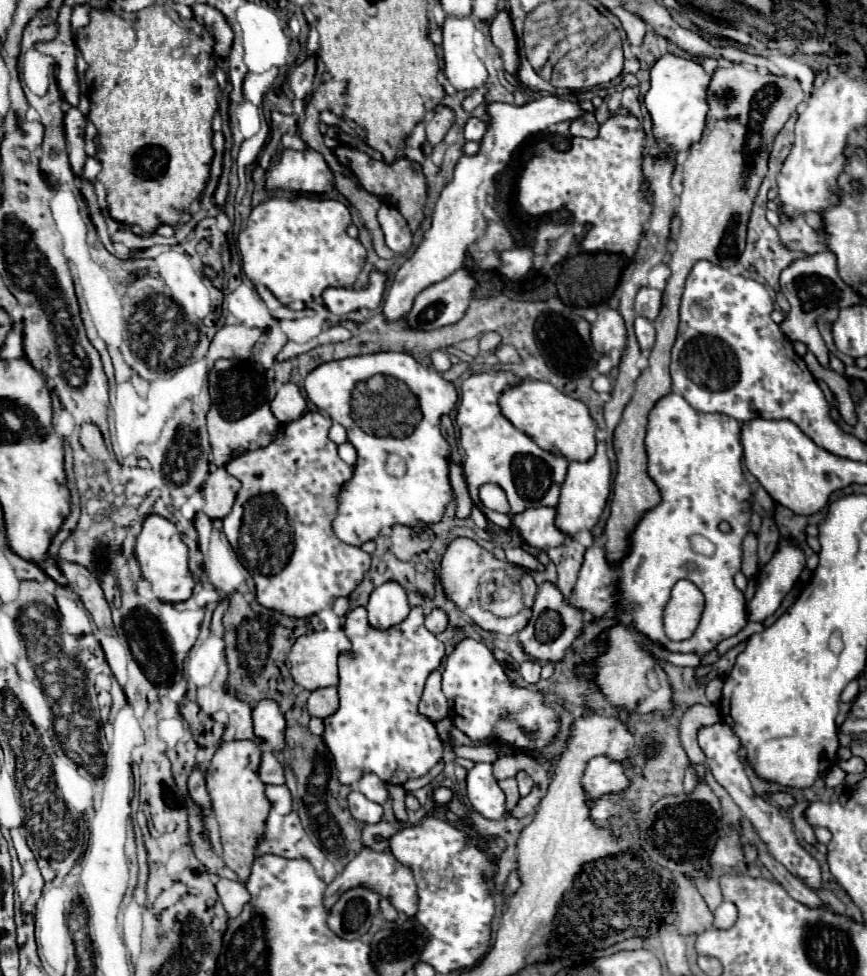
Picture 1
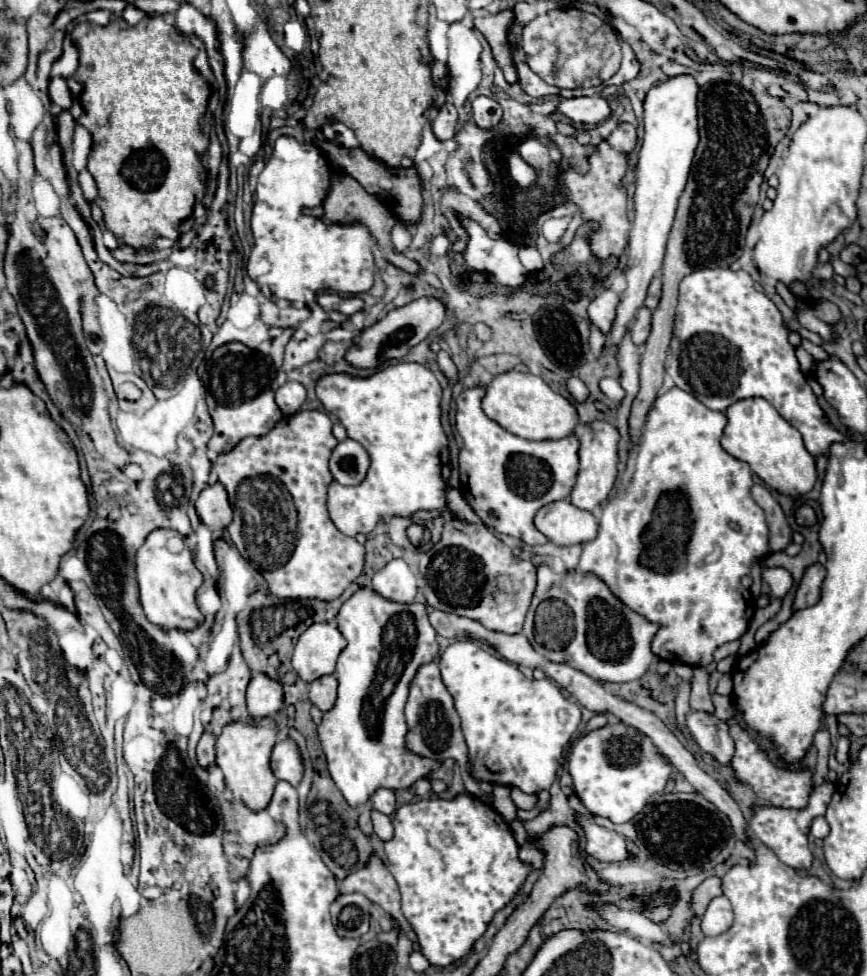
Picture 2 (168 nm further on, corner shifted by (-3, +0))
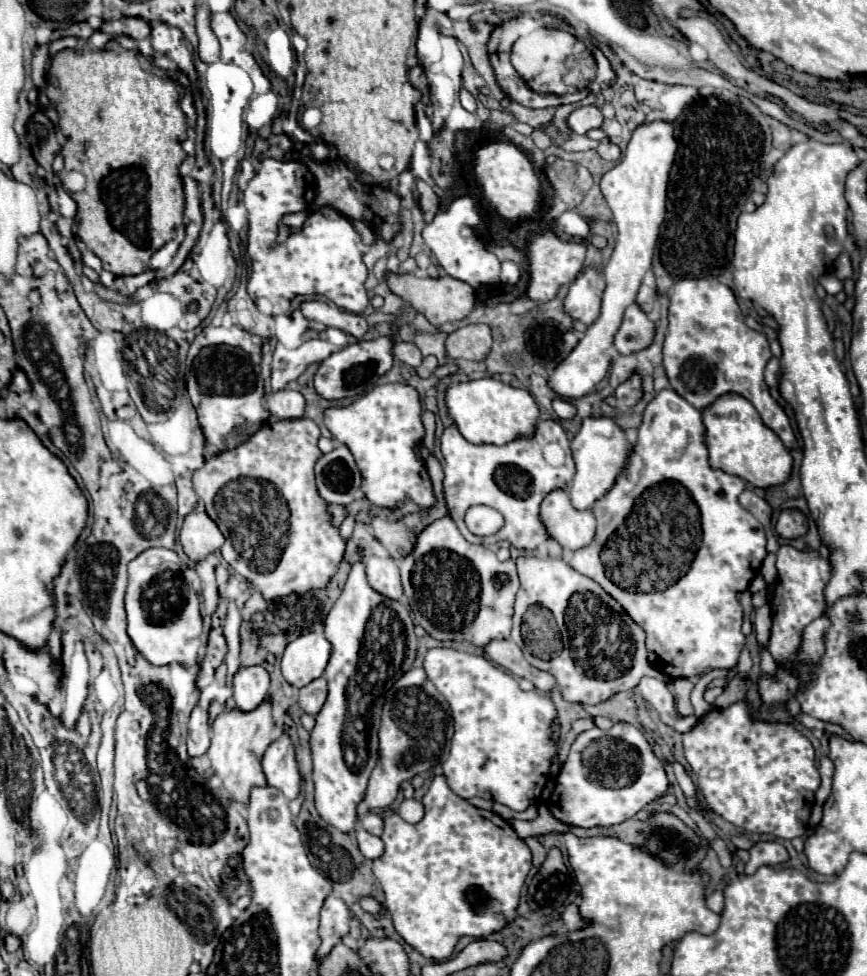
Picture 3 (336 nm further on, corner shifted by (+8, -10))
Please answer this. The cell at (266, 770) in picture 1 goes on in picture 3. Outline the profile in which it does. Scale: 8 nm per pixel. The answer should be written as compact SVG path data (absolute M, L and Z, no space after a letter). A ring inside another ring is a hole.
M281 735L277 741L273 741L267 747L263 755L263 771L265 771L267 783L271 787L281 789L289 801L293 801L299 795L301 775L299 775L295 749L289 735Z

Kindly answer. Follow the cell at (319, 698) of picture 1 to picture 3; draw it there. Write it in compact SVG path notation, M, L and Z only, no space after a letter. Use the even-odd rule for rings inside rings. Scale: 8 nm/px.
M319 677L315 681L311 681L309 685L305 685L299 691L299 707L309 713L309 715L317 715L323 707L327 699L327 681L325 677Z

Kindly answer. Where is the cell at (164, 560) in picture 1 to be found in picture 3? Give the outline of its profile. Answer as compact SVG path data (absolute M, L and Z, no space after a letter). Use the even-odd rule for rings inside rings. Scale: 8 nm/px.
M153 547L143 551L137 559L129 563L129 585L125 593L127 611L127 635L135 649L151 665L171 665L179 663L183 667L195 665L201 653L201 613L199 597L185 583L183 573L167 573L165 565L179 563L175 551Z

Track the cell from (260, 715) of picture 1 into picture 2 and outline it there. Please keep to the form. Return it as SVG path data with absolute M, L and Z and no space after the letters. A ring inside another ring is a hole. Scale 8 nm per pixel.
M262 673L252 677L246 691L246 701L248 701L248 713L254 719L276 717L284 709L284 693L280 683Z

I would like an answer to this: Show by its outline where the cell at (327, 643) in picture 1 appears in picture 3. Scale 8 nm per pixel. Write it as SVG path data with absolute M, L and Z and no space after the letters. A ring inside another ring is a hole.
M305 633L287 645L281 659L283 677L295 687L305 687L323 675L329 655L331 643L323 633Z

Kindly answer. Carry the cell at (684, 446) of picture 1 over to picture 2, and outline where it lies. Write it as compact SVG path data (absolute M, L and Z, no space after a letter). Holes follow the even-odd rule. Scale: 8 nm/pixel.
M672 387L670 391L666 391L664 395L660 395L654 403L654 407L650 409L648 413L648 421L646 421L646 431L644 431L644 441L640 443L640 449L638 449L638 457L636 457L636 471L624 491L622 497L616 497L612 499L598 523L600 523L600 529L598 529L598 535L596 539L584 543L584 549L582 549L582 557L580 557L580 563L578 563L578 571L580 573L592 573L596 575L600 581L606 583L606 587L612 591L614 597L618 597L628 609L636 611L638 615L646 617L650 623L656 623L660 625L654 641L652 641L652 653L656 657L662 657L664 661L670 661L670 663L686 663L686 665L696 665L696 667L706 667L708 663L712 663L712 653L716 647L728 643L728 641L734 641L734 639L740 639L744 635L744 631L748 629L748 623L750 623L750 617L754 615L754 601L752 601L752 595L748 589L742 587L740 579L744 575L750 573L750 565L754 559L762 559L766 557L768 553L768 529L766 529L766 517L762 513L762 509L758 509L756 501L752 499L752 485L754 485L754 479L752 479L752 471L746 463L738 461L736 457L732 457L730 453L724 451L724 447L720 445L720 439L722 439L722 431L726 427L728 419L724 413L718 413L718 411L712 411L712 409L706 409L694 395L678 389L678 387ZM690 529L692 529L692 535L702 535L702 533L718 533L718 545L722 547L722 555L716 563L702 563L712 551L714 551L714 541L694 541L692 545L692 539L690 539Z

